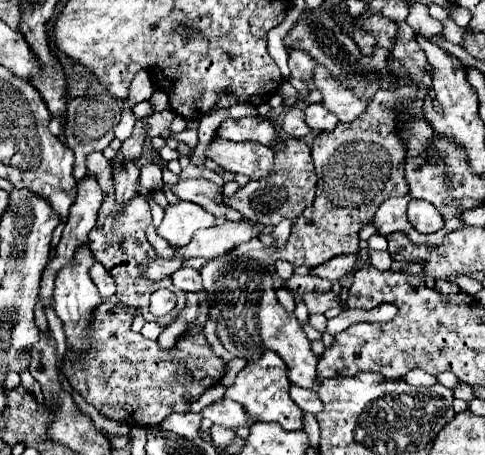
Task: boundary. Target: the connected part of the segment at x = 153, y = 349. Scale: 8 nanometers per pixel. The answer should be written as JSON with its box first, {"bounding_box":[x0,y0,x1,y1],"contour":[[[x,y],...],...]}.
{"bounding_box":[65,296,227,426],"contour":[[[113,296],[113,300],[105,300],[93,314],[97,352],[89,352],[85,360],[75,360],[67,350],[65,374],[71,386],[103,416],[129,426],[161,424],[173,412],[189,412],[185,394],[197,398],[225,374],[227,364],[213,356],[197,322],[187,328],[185,336],[171,350],[161,350],[157,342],[133,332],[131,324],[133,314]]]}

